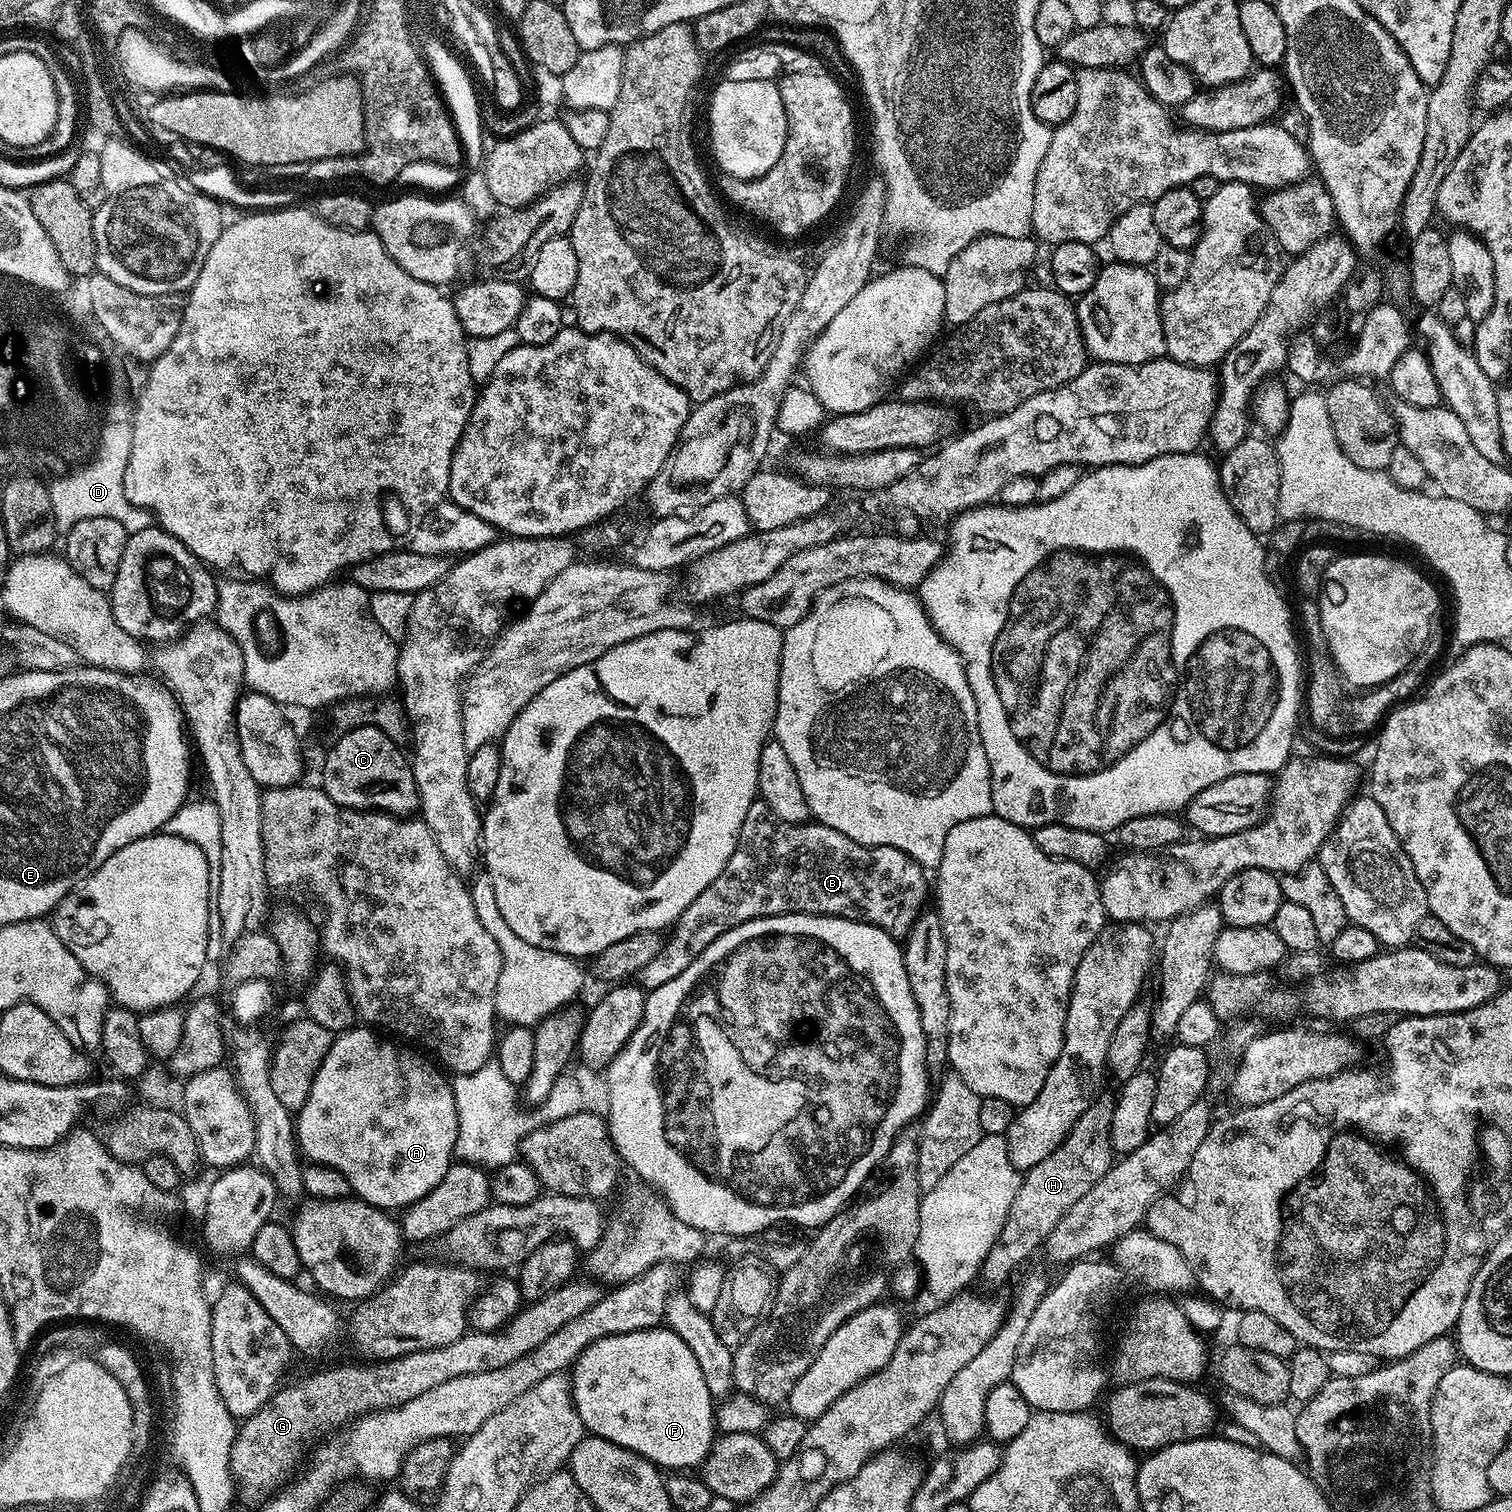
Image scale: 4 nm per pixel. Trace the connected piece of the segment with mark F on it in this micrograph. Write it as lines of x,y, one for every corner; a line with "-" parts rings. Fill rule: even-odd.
657,1326
655,1328
647,1328
641,1332
627,1332
617,1336
607,1336
598,1342
594,1342
572,1365
570,1383
572,1386
572,1403
576,1406
576,1413
582,1418
585,1429
591,1435
601,1436
626,1450
637,1452
639,1456
645,1456
647,1460
661,1469
695,1469
704,1463
704,1459
707,1458
708,1452
712,1449
712,1441
714,1439
714,1397
710,1394
710,1390
706,1390
706,1382
702,1379
702,1370
698,1366
698,1361
694,1359
694,1354
690,1354
690,1346
686,1346
686,1342
682,1342
682,1338
678,1338
678,1334
674,1334
671,1328
667,1326

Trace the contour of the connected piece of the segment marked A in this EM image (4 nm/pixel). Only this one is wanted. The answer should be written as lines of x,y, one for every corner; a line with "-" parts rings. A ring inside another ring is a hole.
355,1026
349,1028
348,1031
339,1033
333,1039
330,1050
326,1054
322,1066
317,1070
314,1082
310,1086
310,1094
306,1098
306,1102
299,1108
298,1115
295,1117
295,1133
299,1151
305,1157
308,1155
307,1159
311,1163
323,1164
326,1168
333,1168
335,1172
341,1172
346,1178
346,1182
350,1182
353,1193
359,1199
365,1200
368,1204
373,1204
375,1208
383,1208
385,1210
397,1208
397,1210
403,1210
409,1204
418,1202
424,1196
428,1196
430,1190
434,1190
434,1186
438,1186
438,1182
444,1180
444,1175
452,1167
456,1150
456,1139
458,1138
458,1110
454,1102
452,1084
450,1080
447,1080
449,1077
435,1063
432,1065
430,1061
423,1060
419,1056
419,1054
421,1055
419,1051
416,1051
417,1053
407,1052
406,1049
399,1048
398,1045
391,1044
388,1040
379,1040
375,1034
377,1035
371,1027

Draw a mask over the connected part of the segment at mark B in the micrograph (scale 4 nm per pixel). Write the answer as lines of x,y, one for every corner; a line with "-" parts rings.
758,798
746,810
730,862
671,925
660,953
642,966
638,983
645,990
666,986
697,960
714,938
734,926
786,912
841,916
873,924
897,938
907,937
925,911
924,899
930,896
930,880
924,876
925,868
894,846
870,848
819,822
791,824

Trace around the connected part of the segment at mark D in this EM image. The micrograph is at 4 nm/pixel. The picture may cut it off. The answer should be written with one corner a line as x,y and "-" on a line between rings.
116,424
116,430
106,432
104,452
94,462
94,466
72,476
72,480
66,480
66,492
50,493
52,513
59,533
66,534
75,523
82,522
85,518
114,518
129,534
142,530
151,523
151,513
137,510
135,507
130,508
120,490
120,474
126,462
128,444
130,444
130,436
124,436
124,424

